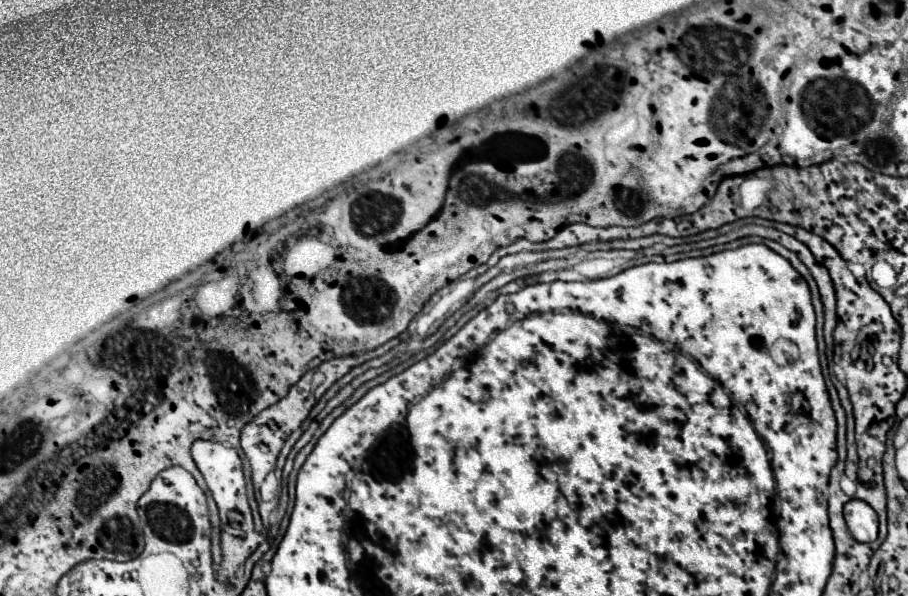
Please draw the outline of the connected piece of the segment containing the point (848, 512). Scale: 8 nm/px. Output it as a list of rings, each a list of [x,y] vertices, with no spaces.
[[[851,499],[845,505],[843,513],[845,513],[845,521],[847,521],[849,531],[857,541],[867,543],[867,541],[877,539],[879,519],[877,519],[877,513],[871,505],[867,505],[865,501],[859,501],[859,499]]]

